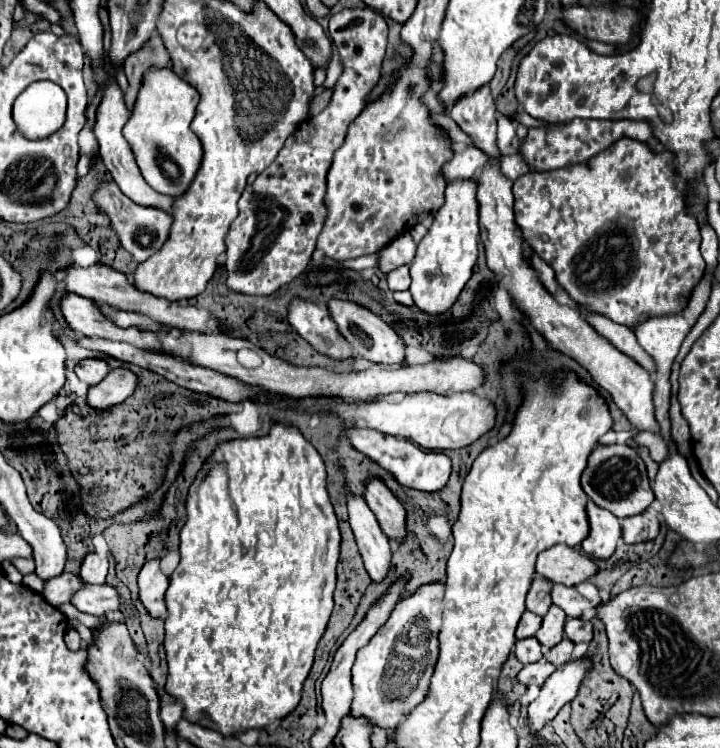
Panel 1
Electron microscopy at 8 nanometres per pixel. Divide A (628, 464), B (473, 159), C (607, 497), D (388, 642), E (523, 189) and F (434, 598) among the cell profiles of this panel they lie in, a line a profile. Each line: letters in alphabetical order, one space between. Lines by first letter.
A C
B
D F
E

